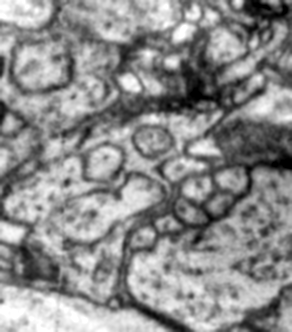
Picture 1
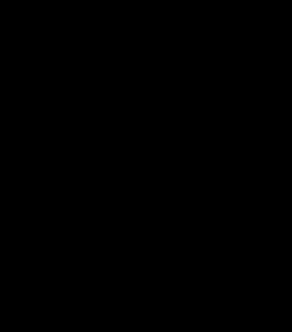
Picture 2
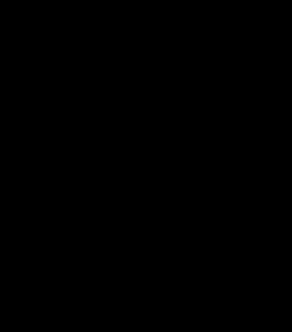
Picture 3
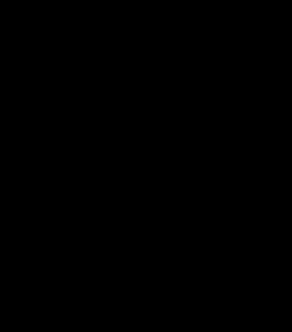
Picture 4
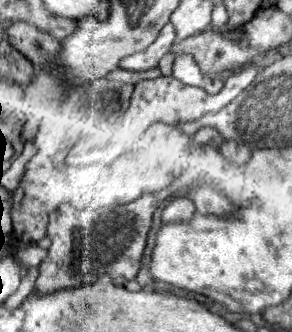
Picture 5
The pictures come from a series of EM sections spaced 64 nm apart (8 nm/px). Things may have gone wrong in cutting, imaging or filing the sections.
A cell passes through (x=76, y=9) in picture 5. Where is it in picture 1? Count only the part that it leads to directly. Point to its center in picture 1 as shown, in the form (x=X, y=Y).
(x=11, y=2)

